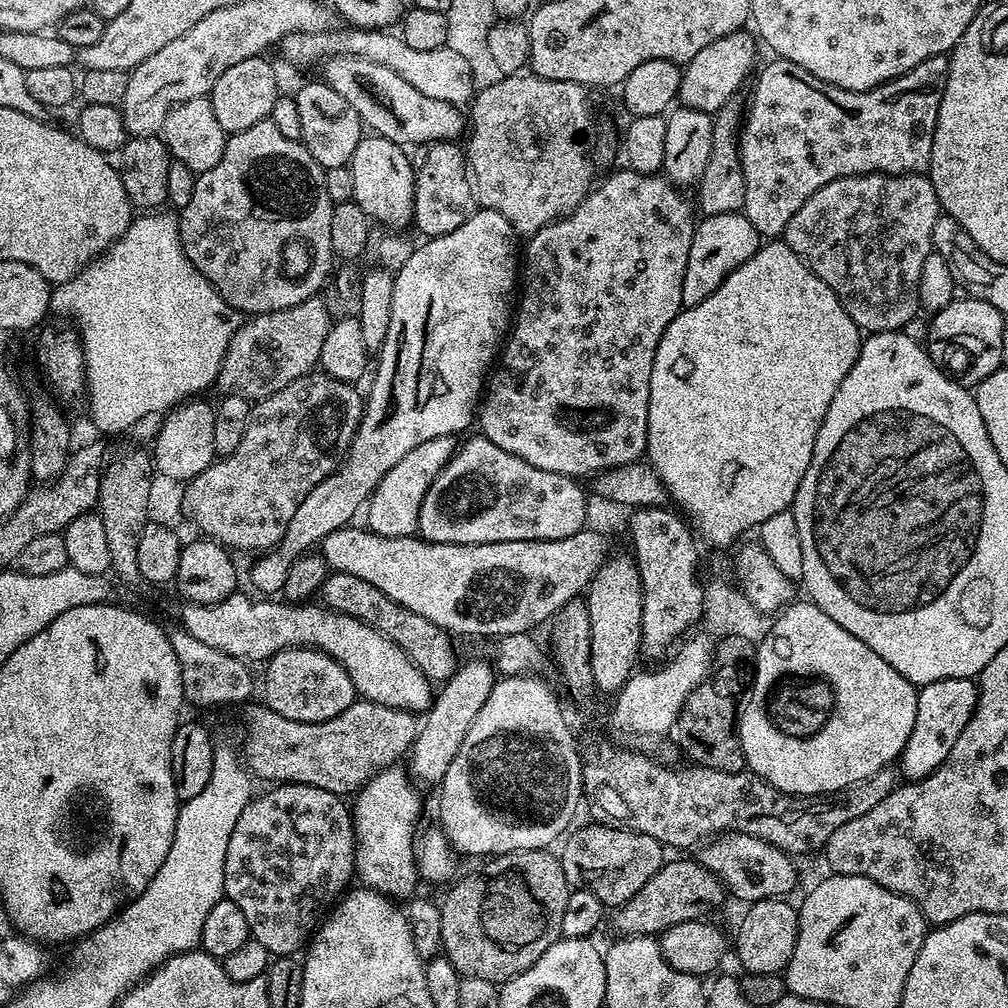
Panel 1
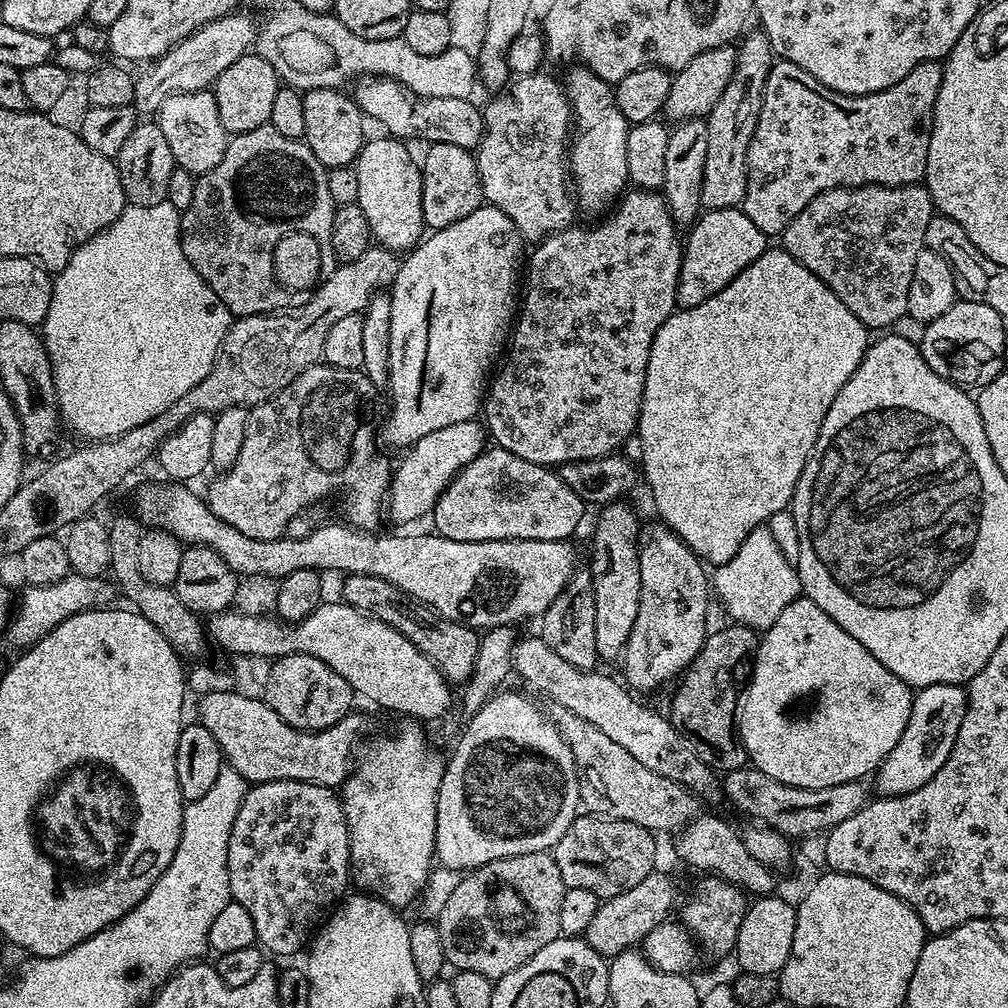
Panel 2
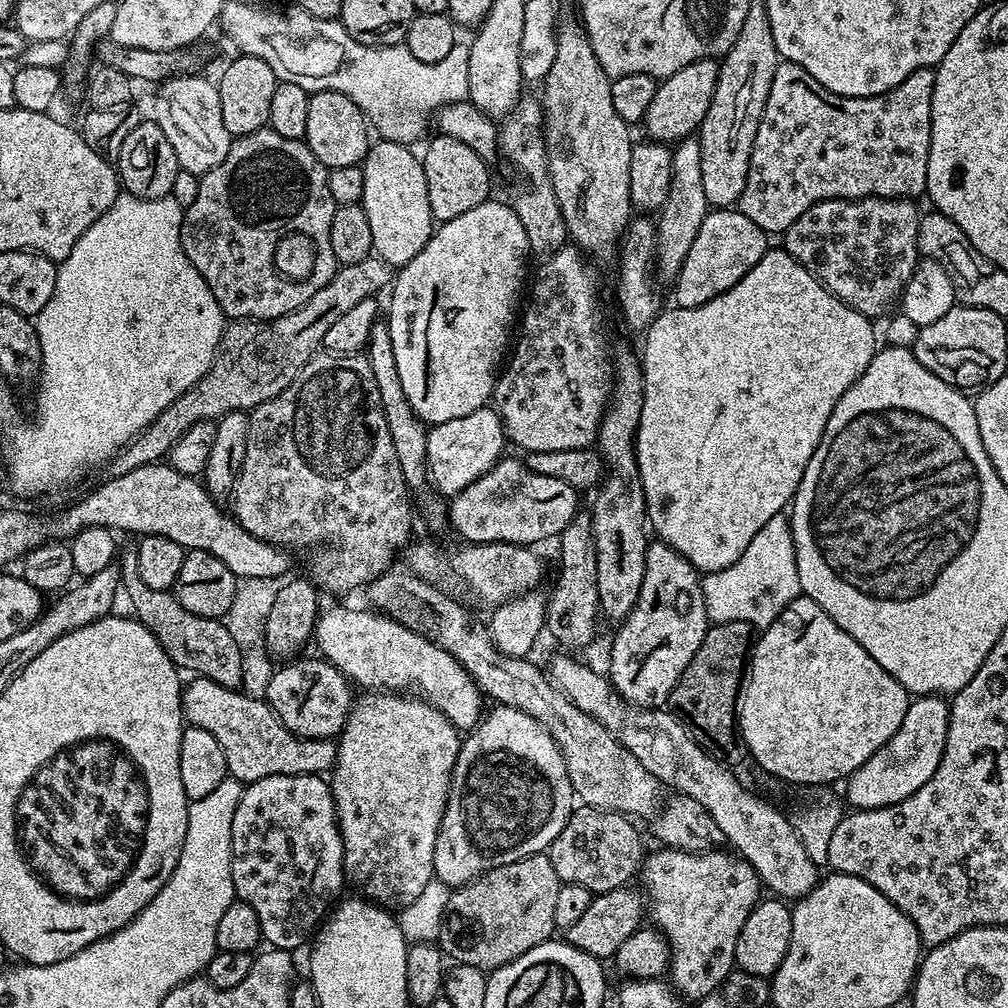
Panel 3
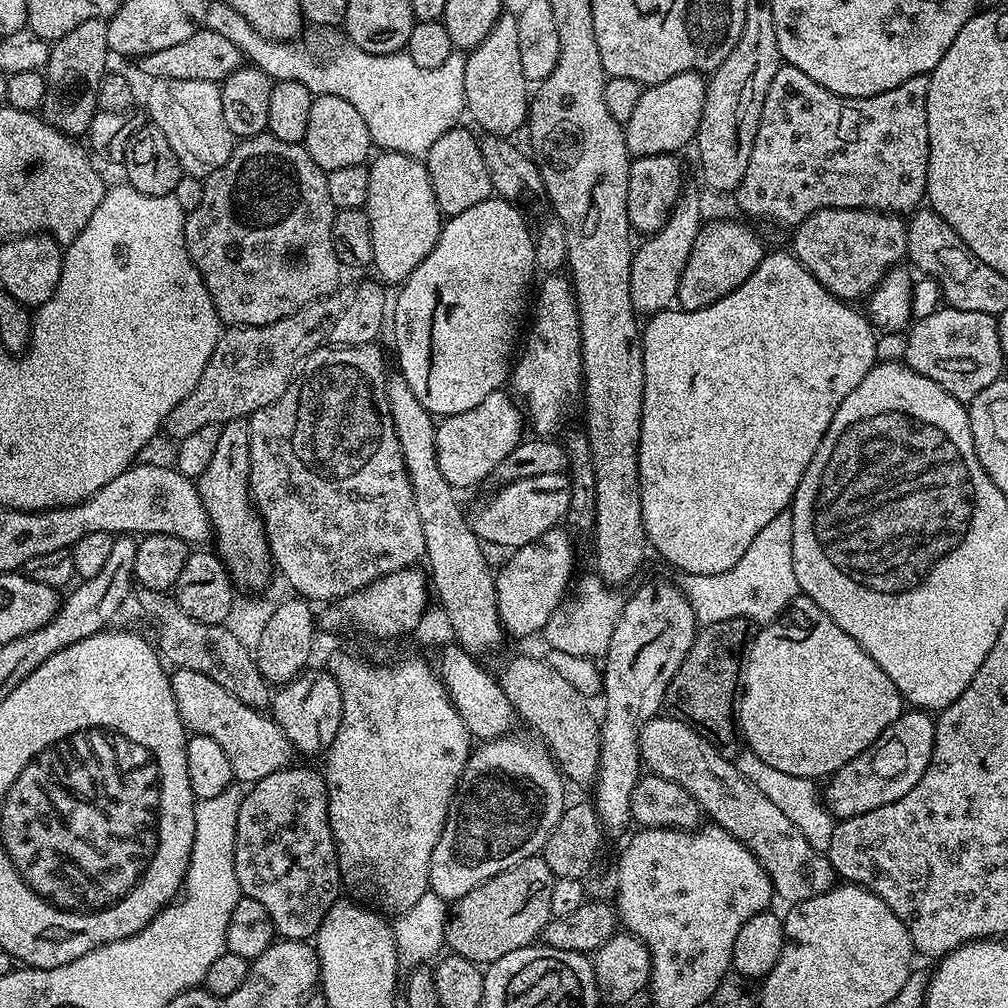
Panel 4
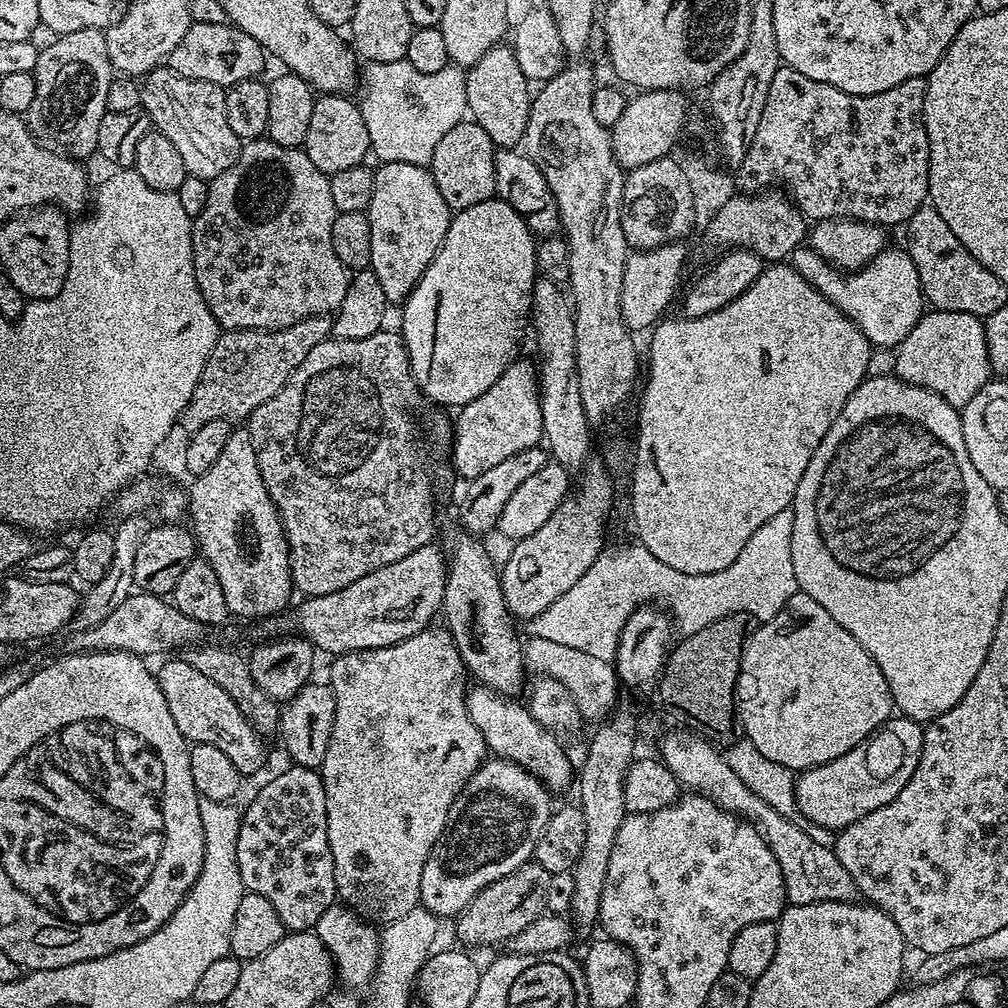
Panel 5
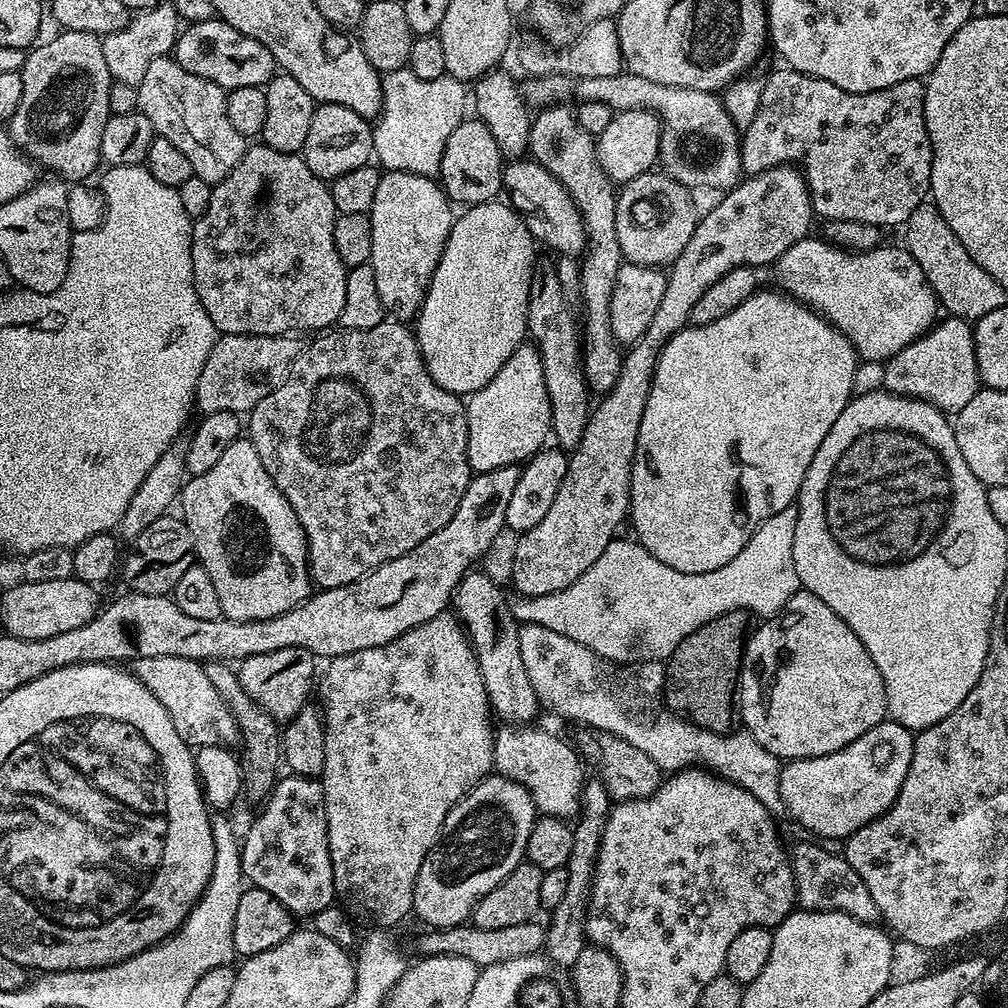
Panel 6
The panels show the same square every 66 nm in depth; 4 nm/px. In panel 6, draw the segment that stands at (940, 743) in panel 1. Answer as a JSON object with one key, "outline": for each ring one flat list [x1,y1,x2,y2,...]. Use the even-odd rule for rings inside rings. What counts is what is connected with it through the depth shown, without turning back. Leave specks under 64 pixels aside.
{"outline":[[886,718,878,726,866,730,862,738,854,738,850,746,834,750,834,754,787,761,780,770,780,797,787,815,792,815,806,831,825,836,828,840,840,842,853,836,862,826,879,818,898,798,902,782,906,782,906,774,910,770,913,739,912,729,903,728,895,720]]}

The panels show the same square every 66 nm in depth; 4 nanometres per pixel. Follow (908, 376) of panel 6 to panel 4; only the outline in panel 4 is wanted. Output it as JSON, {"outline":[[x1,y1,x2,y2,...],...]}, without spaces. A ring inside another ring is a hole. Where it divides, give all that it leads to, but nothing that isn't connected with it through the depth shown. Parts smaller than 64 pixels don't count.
{"outline":[[940,306,937,312,918,320,907,329,908,345,903,363,908,367,938,382,946,394,961,402,973,400,986,386,1001,379,1006,353,998,342,995,316]]}

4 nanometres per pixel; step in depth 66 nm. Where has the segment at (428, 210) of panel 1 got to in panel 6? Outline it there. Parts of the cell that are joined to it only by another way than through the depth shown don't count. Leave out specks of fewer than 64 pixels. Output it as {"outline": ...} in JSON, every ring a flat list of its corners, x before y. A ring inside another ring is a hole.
{"outline":[[465,118,454,130,454,134,446,138,446,150,442,150,438,183,453,205,486,204,501,195,505,163,506,157,498,150,494,134,486,130,480,119]]}

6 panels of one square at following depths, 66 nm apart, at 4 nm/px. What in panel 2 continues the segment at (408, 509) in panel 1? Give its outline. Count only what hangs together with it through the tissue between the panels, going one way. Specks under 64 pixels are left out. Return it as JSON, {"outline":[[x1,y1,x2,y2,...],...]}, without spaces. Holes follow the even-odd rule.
{"outline":[[479,419,454,422,454,426,442,426,403,453,400,465,395,465,386,497,387,515,392,515,396,524,412,524,429,515,436,506,436,499,446,490,446,486,474,458,485,451,486,428]]}

